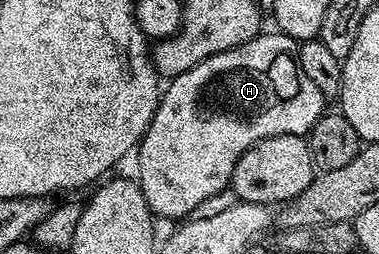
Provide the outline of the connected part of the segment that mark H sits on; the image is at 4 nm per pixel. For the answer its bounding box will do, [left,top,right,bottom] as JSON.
[137,32,325,220]

